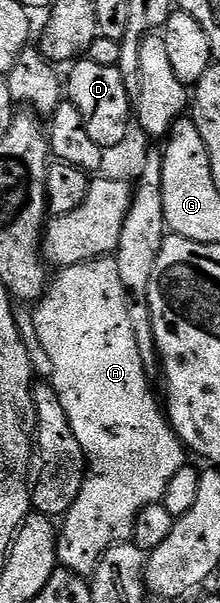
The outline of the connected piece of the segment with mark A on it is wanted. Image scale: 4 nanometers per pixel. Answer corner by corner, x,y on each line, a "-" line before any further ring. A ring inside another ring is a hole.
114,259
90,260
64,268
58,275
56,280
54,277
48,283
47,291
34,305
33,313
38,337
53,362
49,383
65,409
65,418
69,418
73,434
77,434
77,442
81,442
87,473
83,477
81,494
77,494
77,502
73,502
67,515
62,517
57,554
62,567
90,578
105,550
130,541
137,514
141,514
145,506
162,501
165,486
169,486
173,474
188,463
189,452
183,447
179,435
171,429
160,401
159,404
155,401
152,381
137,351
129,310
125,310
125,290

